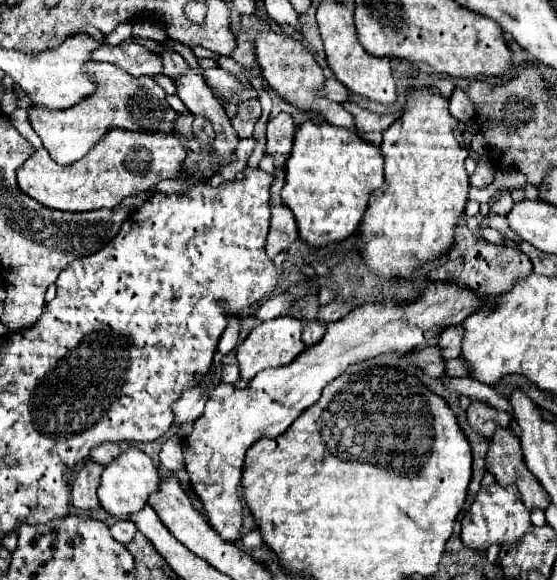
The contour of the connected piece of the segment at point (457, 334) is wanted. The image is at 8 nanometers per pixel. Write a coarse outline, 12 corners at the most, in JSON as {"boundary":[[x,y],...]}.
{"boundary":[[463,326],[441,332],[443,356],[461,358]]}

